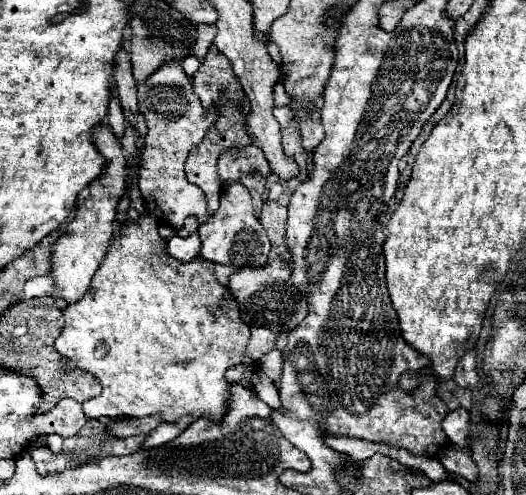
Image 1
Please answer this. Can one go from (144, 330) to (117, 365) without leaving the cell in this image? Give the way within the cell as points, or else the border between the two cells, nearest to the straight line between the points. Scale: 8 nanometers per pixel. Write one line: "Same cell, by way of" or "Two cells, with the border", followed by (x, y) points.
Same cell, by way of (131, 347)

